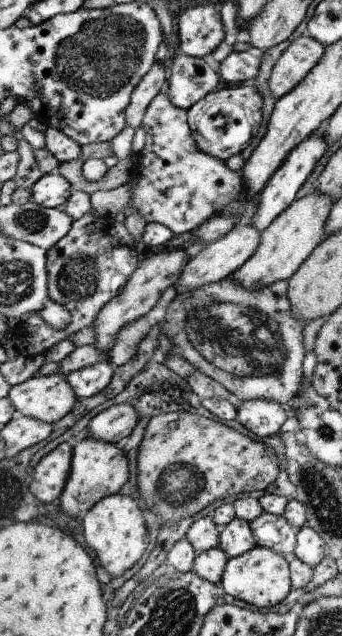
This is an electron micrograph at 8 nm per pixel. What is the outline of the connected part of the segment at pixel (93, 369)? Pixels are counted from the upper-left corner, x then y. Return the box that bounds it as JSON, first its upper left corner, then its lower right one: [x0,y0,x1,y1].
[65,362,113,398]

